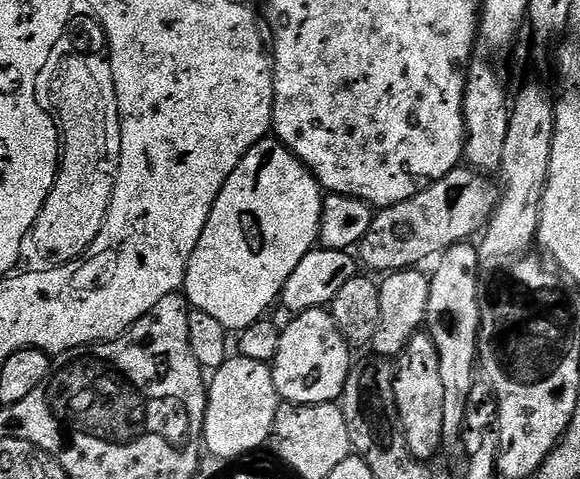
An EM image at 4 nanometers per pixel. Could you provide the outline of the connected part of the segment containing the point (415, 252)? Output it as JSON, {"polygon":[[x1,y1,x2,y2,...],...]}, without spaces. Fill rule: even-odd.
{"polygon":[[457,168,450,171,446,176,442,176,442,180,438,180,437,182,430,183,425,190,422,192,418,192,414,196,410,196,410,200,402,200,398,204,394,204,393,206,385,206,383,209,379,211,373,217,372,223,370,224,370,228,366,232,364,238,360,242,358,247,358,253,360,253,360,258,358,254,358,262,360,262,364,266,369,266,372,270,380,270,379,272,395,272,397,270,407,270,409,268,419,267,420,262,424,262,427,258,435,259,437,256,444,253,444,251,448,250,449,247,454,245,456,242,468,242,471,239,471,234,479,235,481,231,483,231,484,227,488,225,489,218,492,217,492,213,494,212,494,208,496,207,496,199,498,197,497,187,494,185,492,187,491,177,485,176,483,173,477,172,471,168]]}

